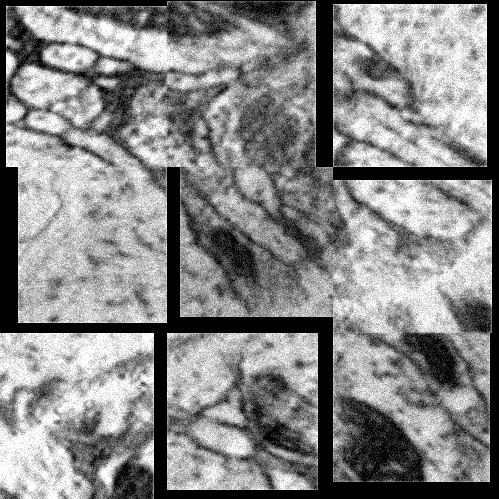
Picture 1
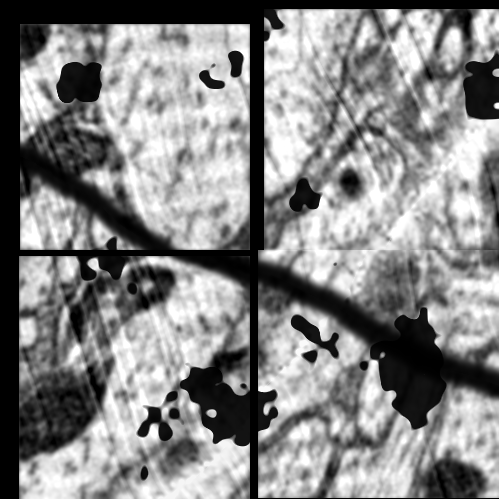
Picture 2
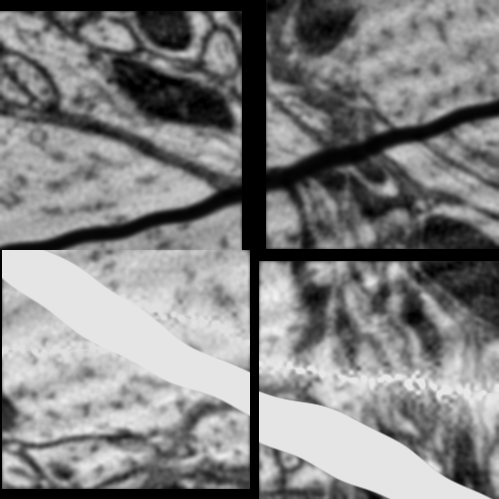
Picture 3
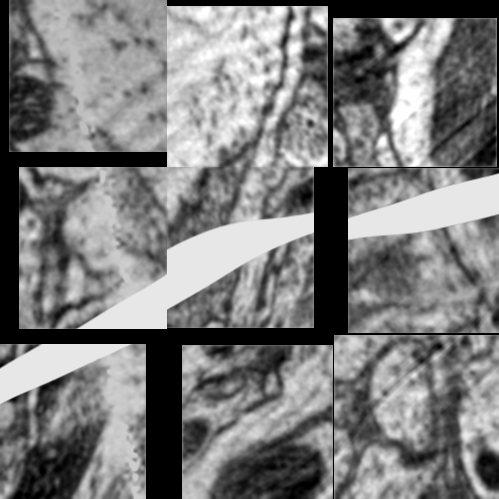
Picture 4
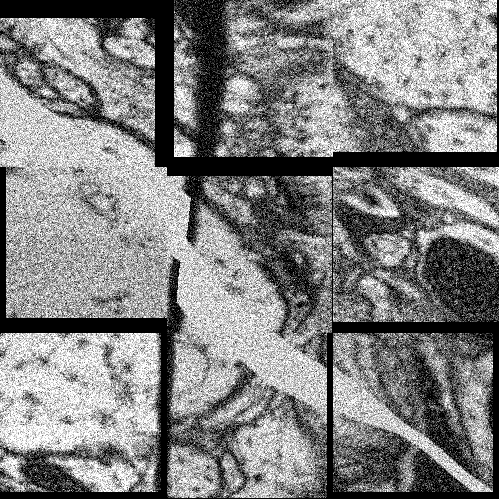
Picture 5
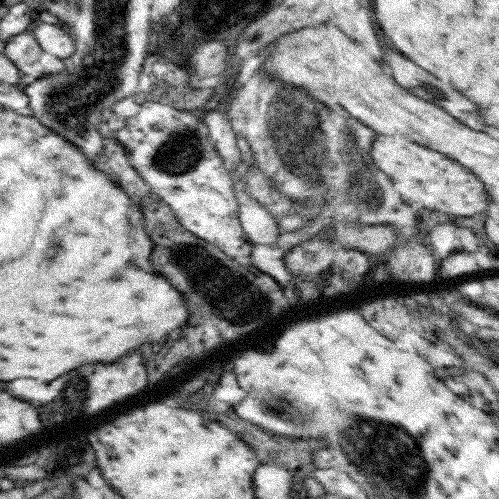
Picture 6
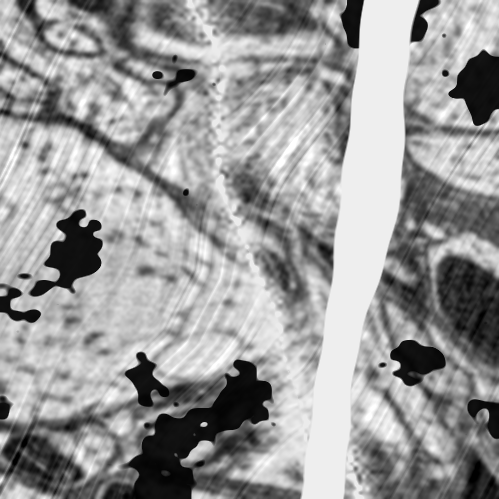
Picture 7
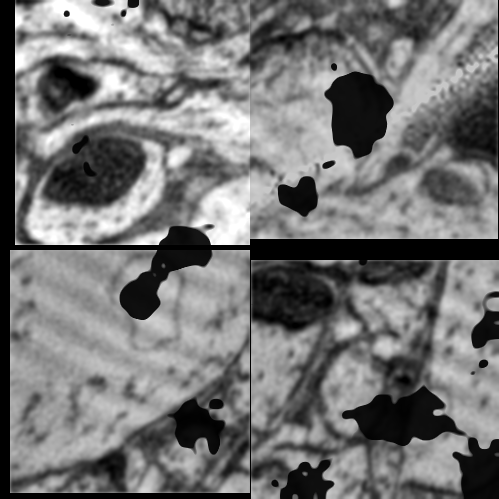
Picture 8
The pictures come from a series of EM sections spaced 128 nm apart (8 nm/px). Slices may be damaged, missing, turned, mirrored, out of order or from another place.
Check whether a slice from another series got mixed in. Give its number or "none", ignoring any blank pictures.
none

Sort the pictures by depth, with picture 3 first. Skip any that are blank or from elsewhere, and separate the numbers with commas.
3, 5, 7, 8, 4, 1, 2, 6

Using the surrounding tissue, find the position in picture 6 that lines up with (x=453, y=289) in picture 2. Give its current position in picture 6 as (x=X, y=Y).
(x=298, y=38)

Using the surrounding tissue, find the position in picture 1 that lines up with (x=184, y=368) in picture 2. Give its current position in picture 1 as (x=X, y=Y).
(x=357, y=338)

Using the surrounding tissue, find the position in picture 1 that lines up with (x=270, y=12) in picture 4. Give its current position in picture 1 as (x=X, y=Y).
(x=50, y=149)

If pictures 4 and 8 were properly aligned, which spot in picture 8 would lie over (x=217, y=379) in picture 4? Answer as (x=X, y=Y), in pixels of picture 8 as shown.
(x=149, y=47)

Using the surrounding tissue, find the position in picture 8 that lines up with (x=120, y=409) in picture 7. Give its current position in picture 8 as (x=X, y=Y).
(x=405, y=346)

